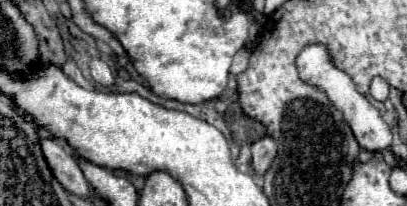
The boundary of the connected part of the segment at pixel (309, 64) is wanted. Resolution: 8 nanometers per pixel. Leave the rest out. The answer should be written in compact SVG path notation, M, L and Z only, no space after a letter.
M325 44L305 46L301 50L301 54L297 56L297 70L299 70L299 76L305 84L309 84L309 86L313 86L313 88L317 88L317 90L321 90L329 96L331 104L343 114L345 122L351 126L351 130L353 130L357 142L361 144L361 148L367 148L367 150L375 152L375 150L387 148L391 144L391 128L381 118L377 108L367 100L367 96L357 92L357 86L351 80L351 76L333 64L331 54L329 54Z

